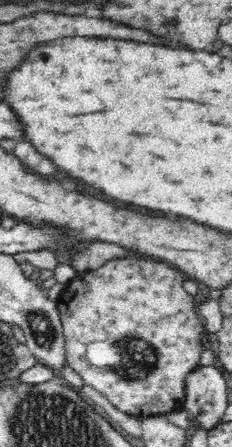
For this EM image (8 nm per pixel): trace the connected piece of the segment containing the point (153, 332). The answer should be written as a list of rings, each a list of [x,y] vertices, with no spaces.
[[[127,258],[113,259],[105,266],[100,266],[98,269],[85,271],[76,274],[71,280],[63,285],[61,292],[58,295],[56,302],[57,313],[59,314],[62,334],[63,334],[63,355],[76,371],[77,377],[84,384],[89,384],[107,398],[109,403],[117,410],[138,417],[141,419],[166,415],[172,411],[184,410],[185,395],[186,395],[186,378],[197,367],[201,366],[201,354],[205,350],[205,335],[207,334],[205,322],[199,312],[199,305],[195,301],[195,295],[189,294],[183,288],[183,274],[181,270],[163,260],[149,258]]]

